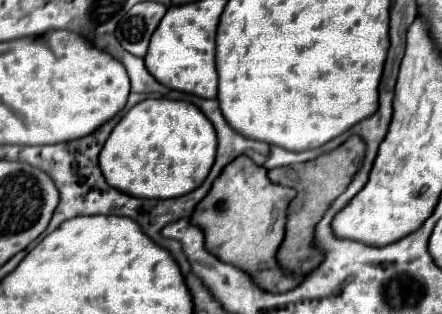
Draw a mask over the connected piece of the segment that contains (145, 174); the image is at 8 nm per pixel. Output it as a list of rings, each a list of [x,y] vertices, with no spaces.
[[[145,99],[115,125],[99,153],[107,183],[143,199],[171,199],[197,189],[215,163],[217,137],[213,123],[199,107],[185,101]]]

